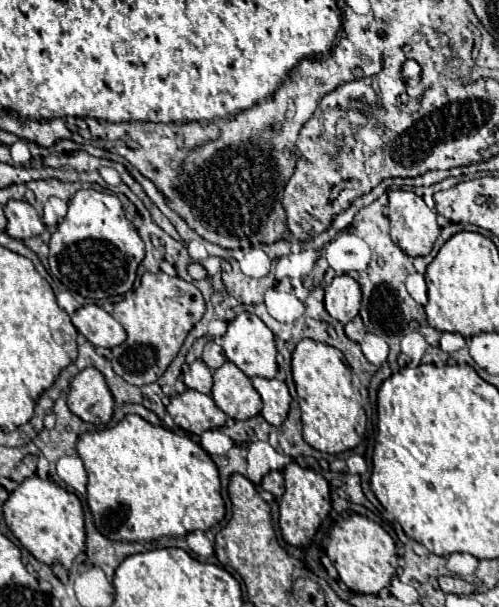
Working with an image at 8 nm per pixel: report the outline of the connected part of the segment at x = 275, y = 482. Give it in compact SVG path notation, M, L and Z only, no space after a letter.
M270 472L270 474L266 474L266 478L262 478L260 486L266 492L274 494L276 498L280 498L284 494L284 478L282 478L282 472Z

